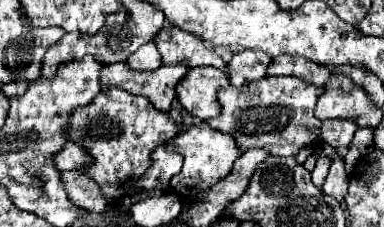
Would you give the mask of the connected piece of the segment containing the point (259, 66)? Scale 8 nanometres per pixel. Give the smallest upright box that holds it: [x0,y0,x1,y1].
[228,50,272,86]

